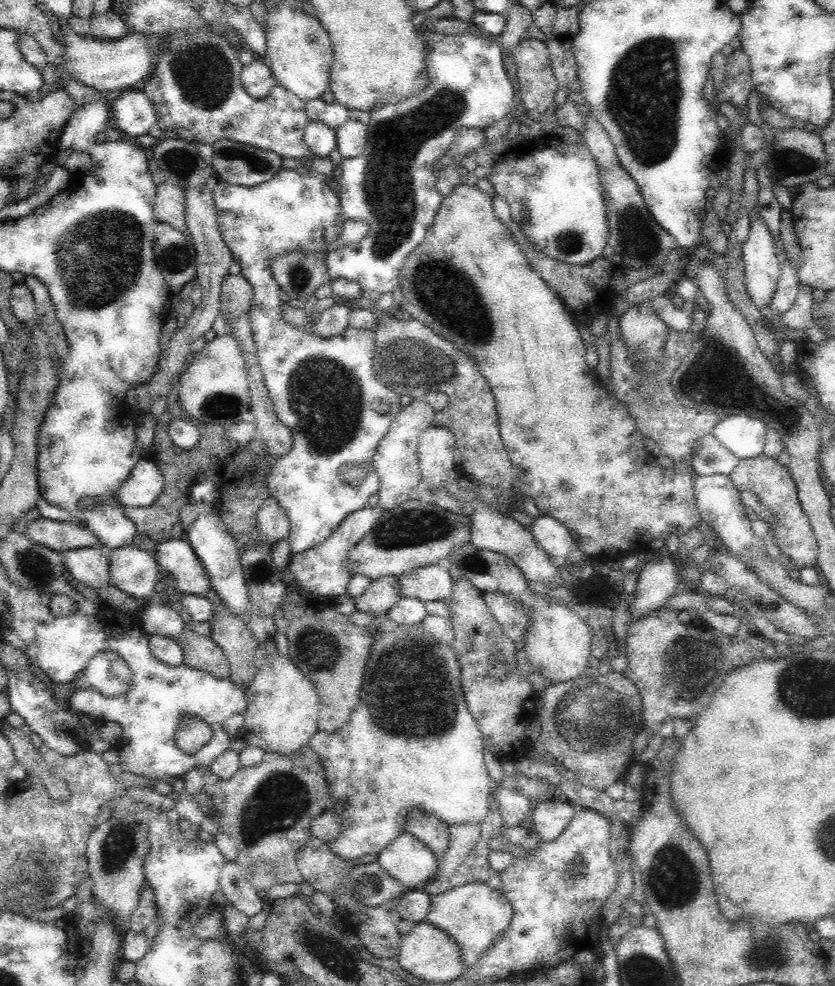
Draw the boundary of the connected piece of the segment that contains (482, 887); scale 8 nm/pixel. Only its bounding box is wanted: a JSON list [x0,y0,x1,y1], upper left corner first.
[425,883,514,969]

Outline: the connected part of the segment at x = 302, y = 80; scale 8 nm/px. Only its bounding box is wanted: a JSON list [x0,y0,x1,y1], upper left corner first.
[263,2,333,102]

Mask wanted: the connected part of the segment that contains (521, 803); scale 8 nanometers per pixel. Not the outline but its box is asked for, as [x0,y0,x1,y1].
[495,788,532,827]

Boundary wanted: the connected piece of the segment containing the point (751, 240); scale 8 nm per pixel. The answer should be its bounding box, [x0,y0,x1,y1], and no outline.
[743,217,780,309]

